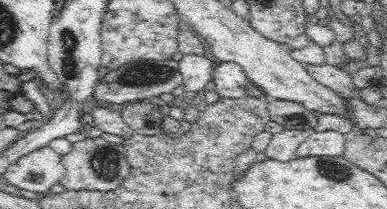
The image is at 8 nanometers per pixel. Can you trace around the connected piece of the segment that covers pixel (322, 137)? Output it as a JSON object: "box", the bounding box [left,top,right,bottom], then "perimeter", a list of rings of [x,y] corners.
{"box":[295,131,345,158],"perimeter":[[[334,131],[315,132],[305,138],[295,150],[296,158],[308,156],[341,156],[344,154],[345,138]]]}

